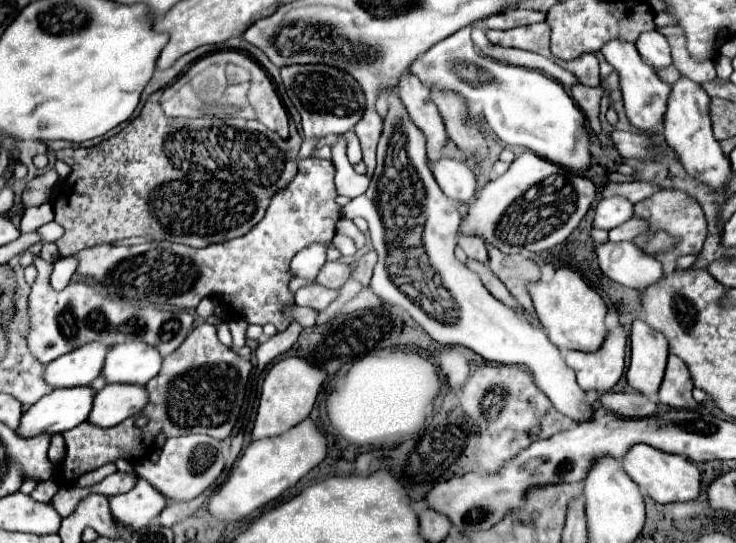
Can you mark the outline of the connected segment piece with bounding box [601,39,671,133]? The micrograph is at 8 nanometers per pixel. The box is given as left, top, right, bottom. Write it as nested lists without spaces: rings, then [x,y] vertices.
[[[611,39],[603,45],[601,53],[617,69],[617,73],[621,77],[625,111],[627,111],[627,117],[631,119],[631,123],[645,133],[657,131],[663,123],[663,113],[665,113],[667,95],[669,95],[671,87],[657,77],[653,67],[647,67],[647,63],[643,63],[643,59],[639,59],[639,53],[635,51],[633,43],[627,43],[627,41],[621,41],[621,39]]]

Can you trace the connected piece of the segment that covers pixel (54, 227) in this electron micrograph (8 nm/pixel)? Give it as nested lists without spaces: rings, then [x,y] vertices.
[[[51,221],[51,223],[43,225],[43,227],[39,227],[37,233],[41,235],[41,241],[57,241],[63,235],[63,227],[59,223]]]

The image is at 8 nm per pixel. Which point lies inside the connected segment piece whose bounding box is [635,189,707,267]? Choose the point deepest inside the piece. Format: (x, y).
(672, 210)

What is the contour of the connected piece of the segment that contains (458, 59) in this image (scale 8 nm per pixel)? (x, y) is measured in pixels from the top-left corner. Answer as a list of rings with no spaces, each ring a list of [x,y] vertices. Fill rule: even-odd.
[[[481,23],[459,29],[455,35],[433,45],[423,57],[413,61],[409,67],[425,85],[435,85],[439,89],[463,93],[475,93],[483,107],[483,115],[493,133],[507,145],[517,145],[533,151],[535,155],[569,169],[571,173],[583,175],[589,169],[589,131],[585,125],[585,115],[577,109],[575,101],[565,93],[565,89],[551,77],[531,71],[525,67],[515,67],[487,59],[479,55],[467,35]]]

